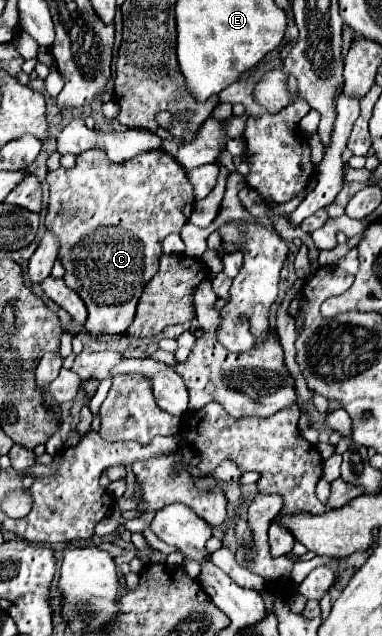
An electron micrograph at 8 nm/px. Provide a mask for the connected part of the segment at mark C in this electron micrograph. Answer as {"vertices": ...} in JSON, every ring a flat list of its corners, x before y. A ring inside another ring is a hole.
{"vertices":[[150,150,144,152,140,156,136,156,136,160,128,160,128,164,112,164,102,152,82,152,76,158,76,166,74,168,58,168,54,172,48,172,48,186,50,186,50,200,48,200,48,216,46,216,46,228,58,238,60,242,60,250,58,250,58,260,64,266,64,282,68,284,68,288,76,290,80,294,80,298,84,300,86,308,88,308,88,320,84,324,84,328,90,334,120,334,126,332,128,326,134,320,134,312,136,312,136,304,140,300,140,294,144,292,144,286,152,280,152,276,158,272,158,260,162,254,162,240,168,234,178,234,182,230,182,226,188,222,192,210,194,210,194,194,192,194,192,184,186,178,186,170,164,150]]}

